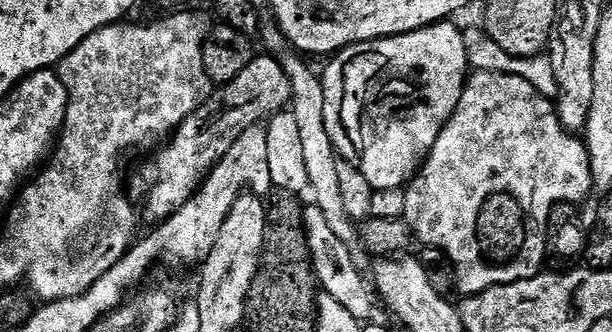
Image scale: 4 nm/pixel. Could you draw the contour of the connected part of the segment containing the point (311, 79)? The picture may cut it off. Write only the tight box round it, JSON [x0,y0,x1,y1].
[280,54,355,244]

